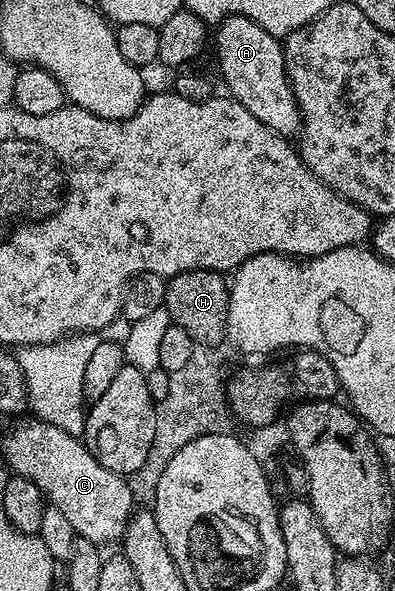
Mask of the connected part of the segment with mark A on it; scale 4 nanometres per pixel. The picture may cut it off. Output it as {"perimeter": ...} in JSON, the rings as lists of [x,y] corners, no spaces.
{"perimeter":[[[225,16],[217,21],[218,33],[213,33],[212,44],[218,47],[218,68],[226,83],[229,95],[248,114],[260,118],[278,136],[293,137],[300,128],[298,103],[290,88],[286,74],[286,59],[282,54],[283,41],[268,34],[265,26],[252,22],[243,16]]]}

